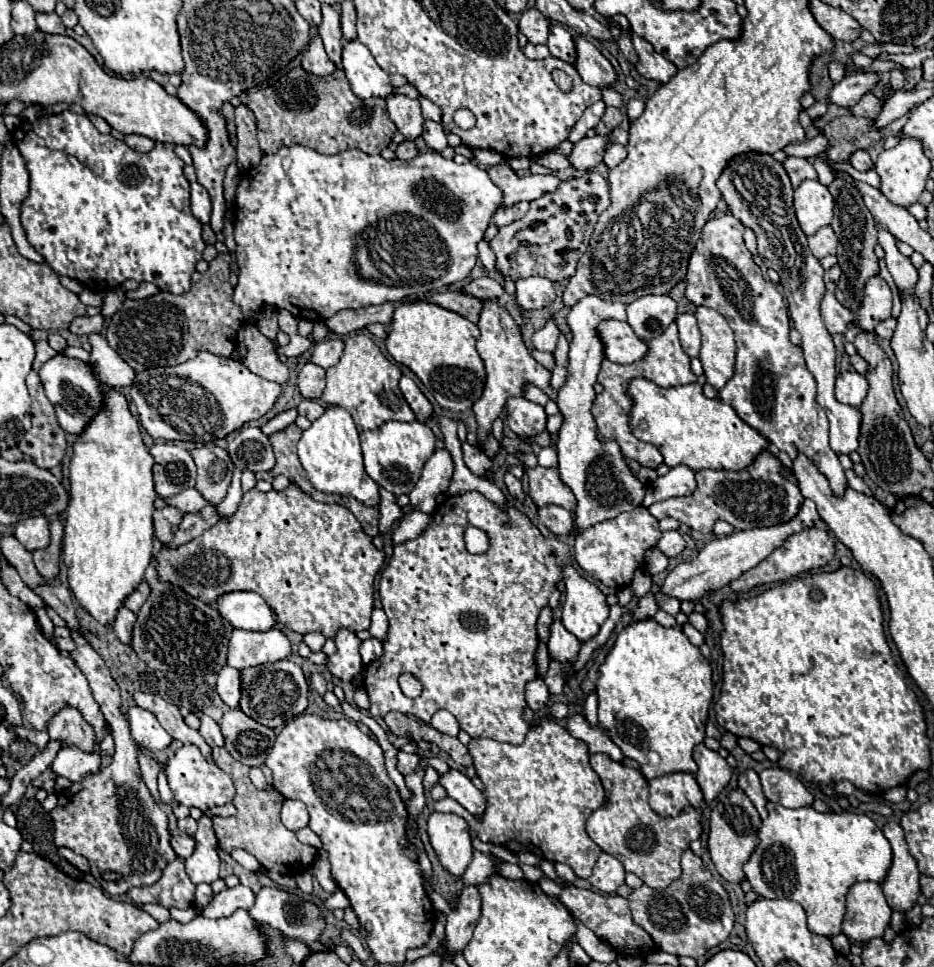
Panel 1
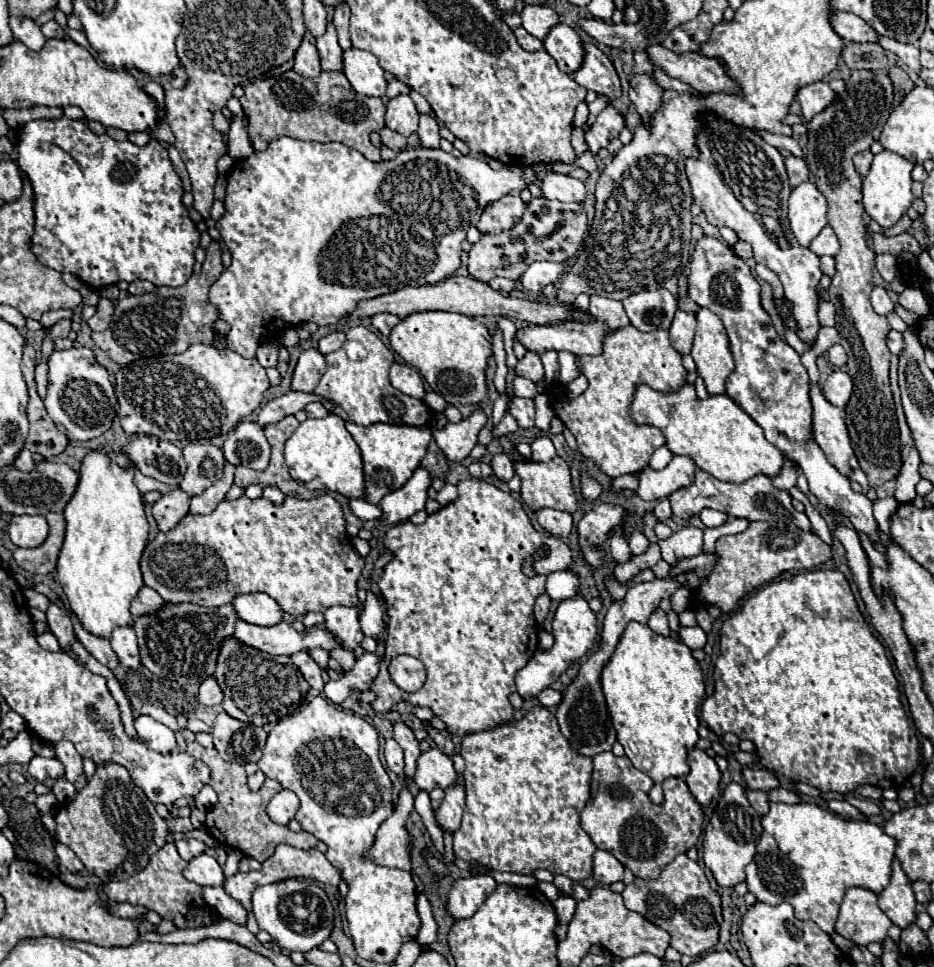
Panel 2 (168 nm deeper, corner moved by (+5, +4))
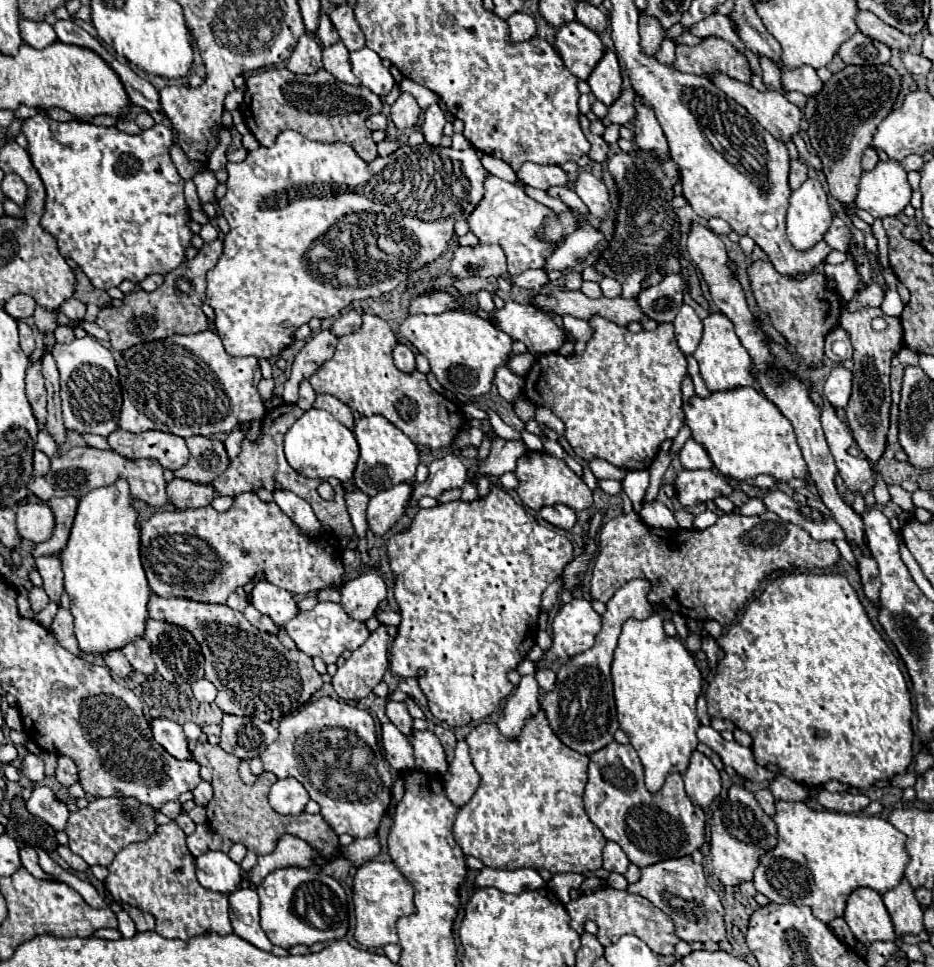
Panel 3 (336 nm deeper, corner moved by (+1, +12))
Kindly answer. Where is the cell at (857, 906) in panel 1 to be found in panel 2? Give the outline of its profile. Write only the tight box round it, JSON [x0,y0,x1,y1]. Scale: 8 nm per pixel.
[835,886,891,946]

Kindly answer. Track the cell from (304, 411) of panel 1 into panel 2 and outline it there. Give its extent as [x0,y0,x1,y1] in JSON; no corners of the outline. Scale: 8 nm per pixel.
[305,402,329,418]

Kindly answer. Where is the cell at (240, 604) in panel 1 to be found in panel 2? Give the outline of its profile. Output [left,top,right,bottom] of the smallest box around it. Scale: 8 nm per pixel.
[231,594,283,626]

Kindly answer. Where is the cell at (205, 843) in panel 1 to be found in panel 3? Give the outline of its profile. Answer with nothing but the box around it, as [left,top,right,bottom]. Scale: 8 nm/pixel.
[195,852,241,896]

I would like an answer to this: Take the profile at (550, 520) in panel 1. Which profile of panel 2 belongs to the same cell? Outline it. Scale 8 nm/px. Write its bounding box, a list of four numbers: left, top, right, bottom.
[537,508,573,538]

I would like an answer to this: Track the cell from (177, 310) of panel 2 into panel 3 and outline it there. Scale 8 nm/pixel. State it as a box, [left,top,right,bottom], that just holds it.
[97,240,221,352]

